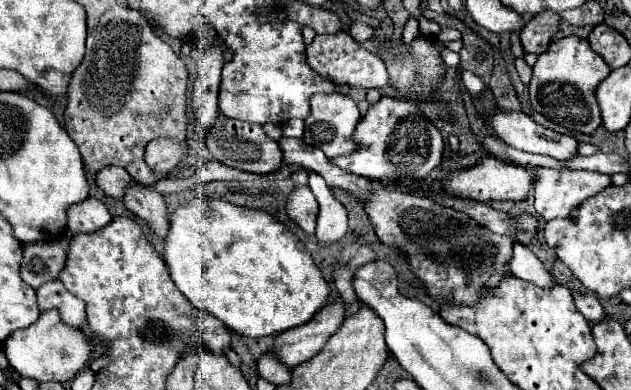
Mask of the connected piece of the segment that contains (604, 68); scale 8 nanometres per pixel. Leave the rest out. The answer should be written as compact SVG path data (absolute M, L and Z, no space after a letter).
M576 35L554 39L548 45L548 51L538 55L538 61L532 71L530 103L534 111L542 113L546 119L568 127L578 133L594 133L600 121L600 109L596 103L596 87L608 77L610 67L604 59L590 47L588 39Z

